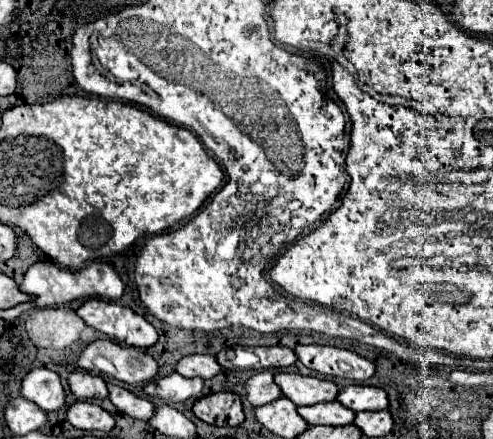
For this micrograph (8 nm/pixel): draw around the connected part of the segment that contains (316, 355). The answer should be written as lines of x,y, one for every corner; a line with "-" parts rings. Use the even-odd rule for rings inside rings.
298,345
294,351
308,369
314,369
330,377
364,381
370,379
376,371
372,361
364,359
362,355
350,349
340,349
330,345

